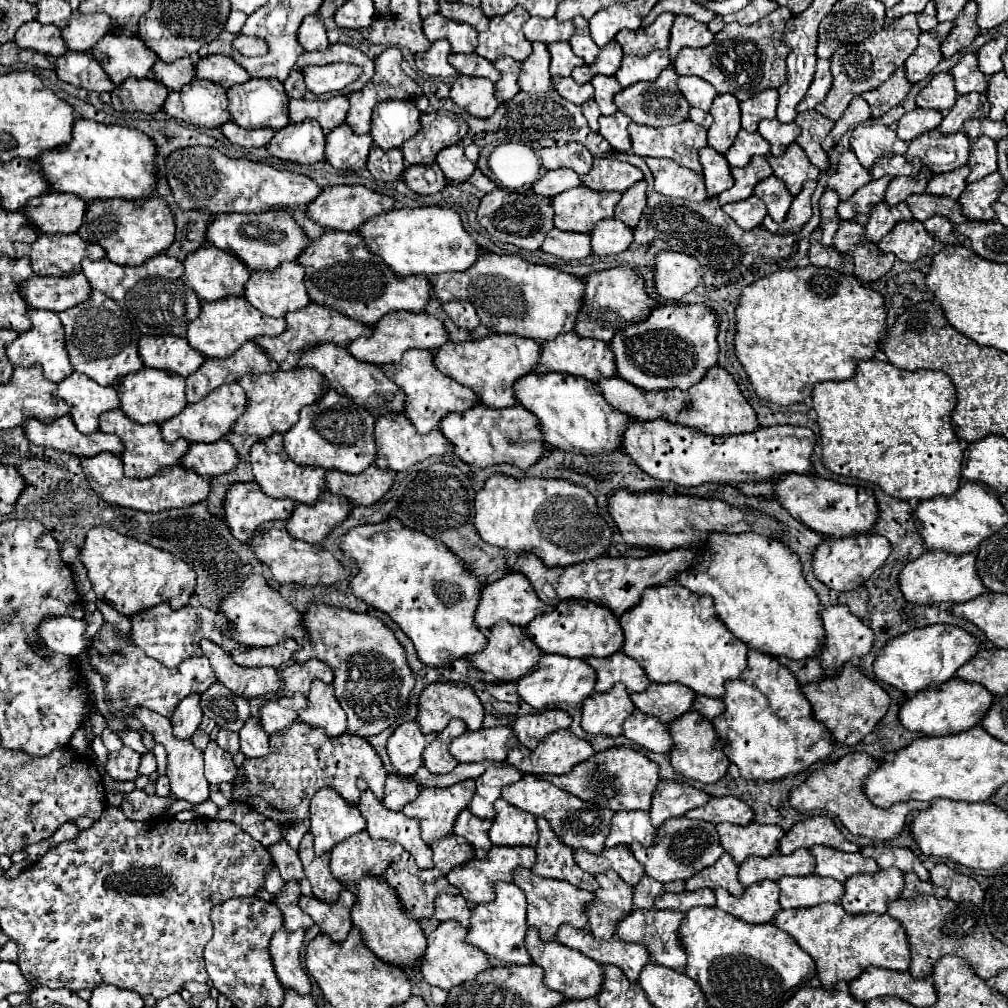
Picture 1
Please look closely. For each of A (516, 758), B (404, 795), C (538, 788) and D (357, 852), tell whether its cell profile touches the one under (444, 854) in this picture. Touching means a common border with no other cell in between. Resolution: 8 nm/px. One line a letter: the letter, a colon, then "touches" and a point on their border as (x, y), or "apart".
A: apart
B: apart
C: apart
D: apart

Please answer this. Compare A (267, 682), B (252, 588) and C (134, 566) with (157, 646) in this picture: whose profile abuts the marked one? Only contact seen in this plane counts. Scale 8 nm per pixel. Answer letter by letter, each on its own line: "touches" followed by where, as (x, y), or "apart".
A: touches (213, 642)
B: touches (231, 629)
C: touches (158, 604)

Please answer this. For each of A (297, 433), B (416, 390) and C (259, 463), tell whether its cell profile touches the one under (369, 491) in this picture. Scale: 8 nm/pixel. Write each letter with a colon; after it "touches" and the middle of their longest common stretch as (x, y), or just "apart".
A: touches (348, 472)
B: apart
C: touches (325, 480)

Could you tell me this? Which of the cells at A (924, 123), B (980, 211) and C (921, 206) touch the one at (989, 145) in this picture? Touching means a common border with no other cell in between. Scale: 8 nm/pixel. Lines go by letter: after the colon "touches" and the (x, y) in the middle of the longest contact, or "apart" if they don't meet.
A: apart
B: touches (983, 177)
C: apart

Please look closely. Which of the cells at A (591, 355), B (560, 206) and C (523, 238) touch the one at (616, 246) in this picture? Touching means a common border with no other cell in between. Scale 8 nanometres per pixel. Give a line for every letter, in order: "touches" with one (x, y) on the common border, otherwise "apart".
A: apart
B: touches (601, 220)
C: apart

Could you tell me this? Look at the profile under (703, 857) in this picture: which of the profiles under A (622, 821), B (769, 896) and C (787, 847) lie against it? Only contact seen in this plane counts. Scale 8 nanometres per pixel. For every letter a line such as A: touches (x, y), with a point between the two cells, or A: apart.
A: touches (645, 845)
B: apart
C: apart

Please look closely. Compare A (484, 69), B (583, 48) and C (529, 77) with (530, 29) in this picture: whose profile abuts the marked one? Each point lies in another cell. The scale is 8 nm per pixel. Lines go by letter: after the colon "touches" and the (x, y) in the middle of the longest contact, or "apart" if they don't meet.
A: apart
B: touches (573, 30)
C: touches (541, 42)

